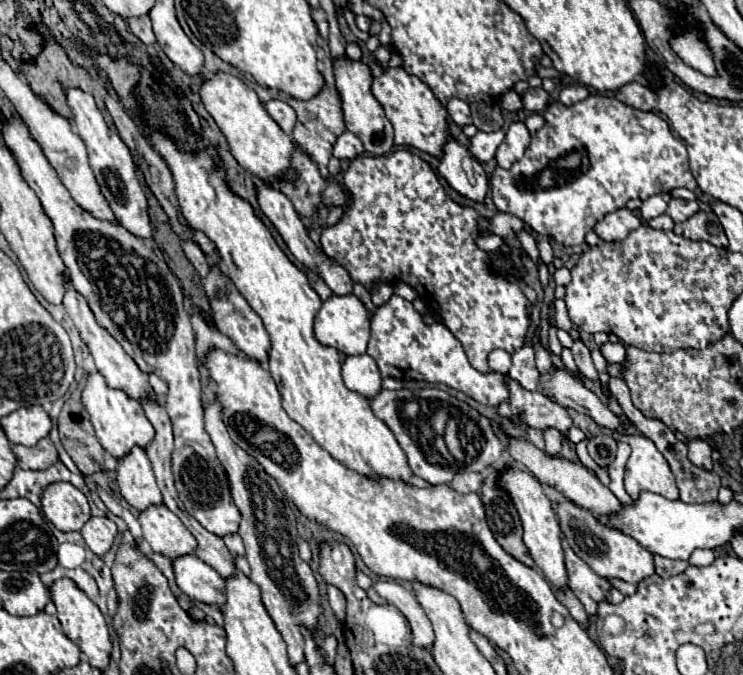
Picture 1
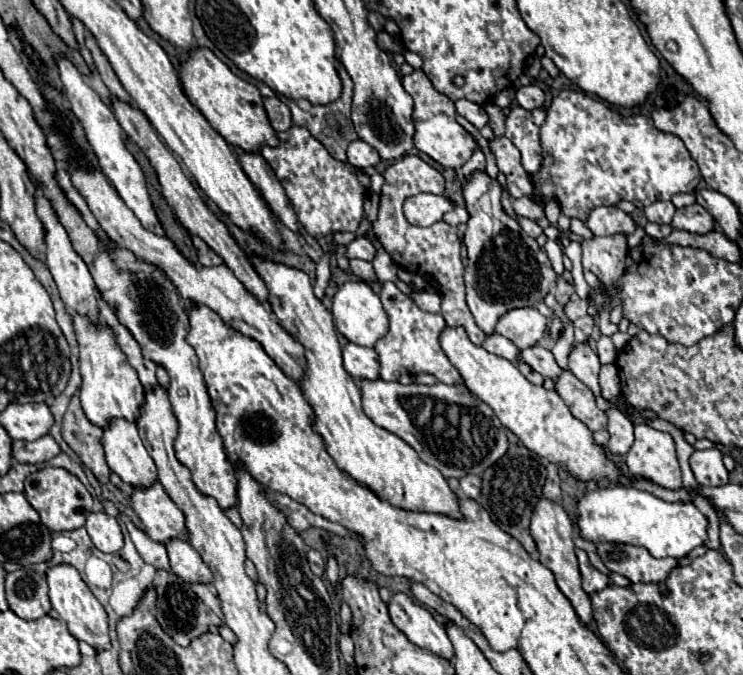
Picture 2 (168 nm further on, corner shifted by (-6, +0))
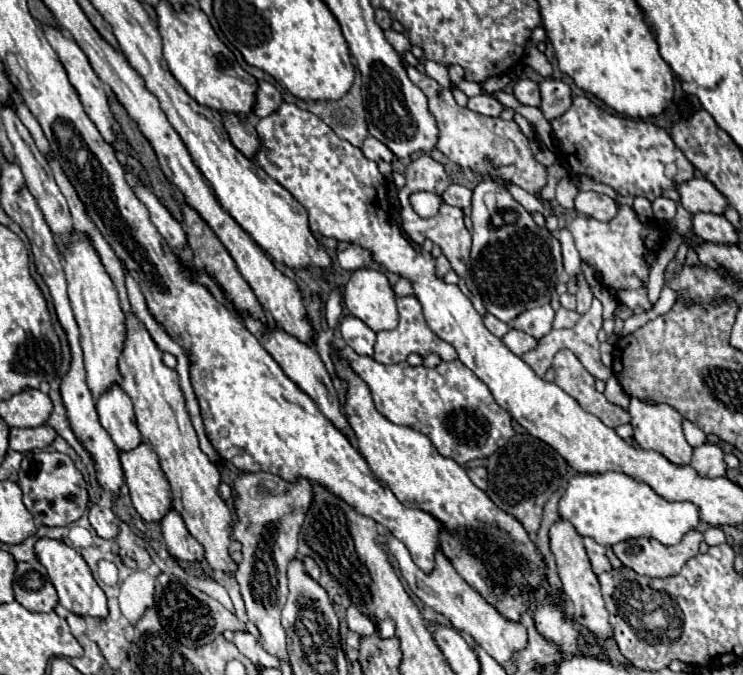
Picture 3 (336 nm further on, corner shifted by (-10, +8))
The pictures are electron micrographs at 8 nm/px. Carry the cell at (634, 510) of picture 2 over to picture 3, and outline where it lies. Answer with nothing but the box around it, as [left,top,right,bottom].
[558,473,698,547]

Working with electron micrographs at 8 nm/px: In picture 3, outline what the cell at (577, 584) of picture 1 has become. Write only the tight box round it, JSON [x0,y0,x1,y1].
[584,537,612,575]

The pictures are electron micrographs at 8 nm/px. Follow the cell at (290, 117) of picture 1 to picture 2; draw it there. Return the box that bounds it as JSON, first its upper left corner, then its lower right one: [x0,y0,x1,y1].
[264,97,294,131]

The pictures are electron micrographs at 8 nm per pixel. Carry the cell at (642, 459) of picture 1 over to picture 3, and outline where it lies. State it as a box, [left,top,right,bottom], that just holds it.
[628,397,692,465]

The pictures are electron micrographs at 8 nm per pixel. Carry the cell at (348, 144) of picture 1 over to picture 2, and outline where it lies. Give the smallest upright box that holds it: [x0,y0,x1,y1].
[346,139,380,167]

